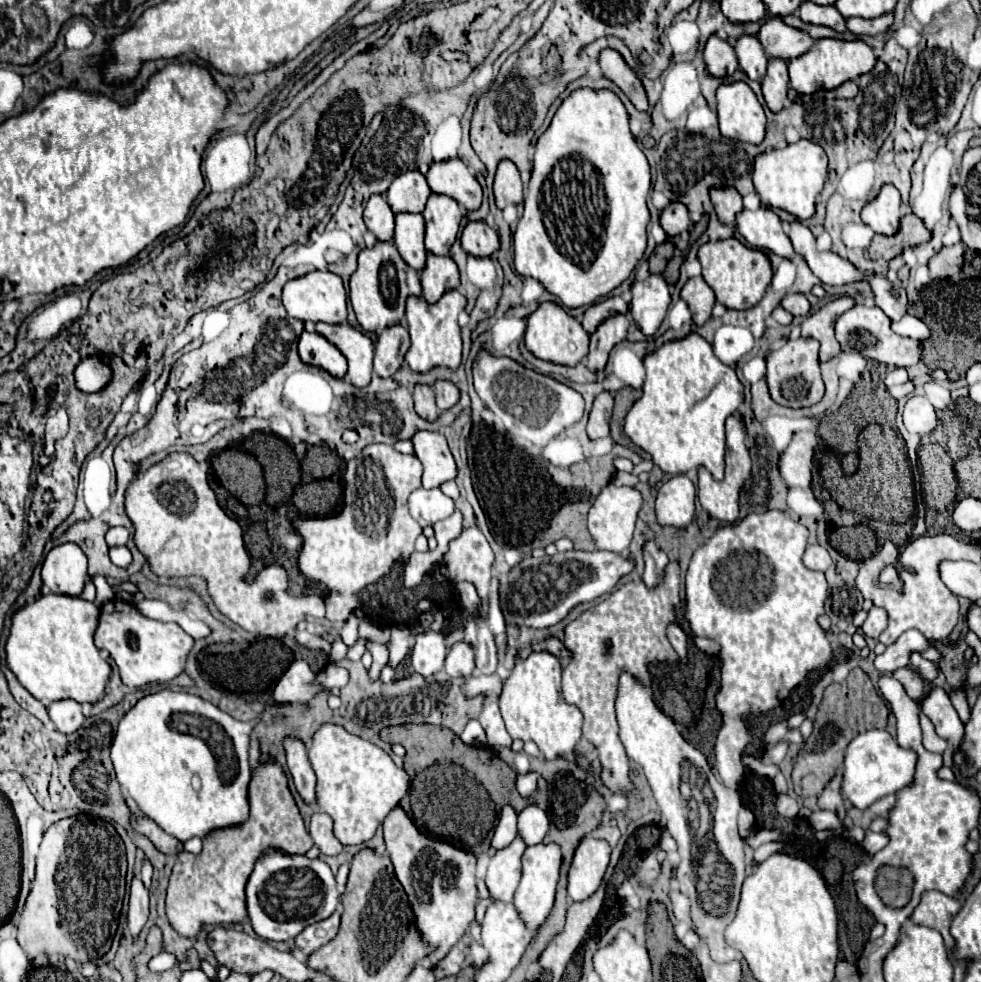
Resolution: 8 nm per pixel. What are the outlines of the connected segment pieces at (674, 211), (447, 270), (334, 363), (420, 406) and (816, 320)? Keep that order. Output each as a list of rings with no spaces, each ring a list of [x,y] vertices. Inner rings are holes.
[[[672,202],[670,206],[666,206],[664,212],[660,214],[660,224],[662,224],[664,232],[668,234],[668,238],[674,238],[674,236],[682,234],[684,230],[688,230],[690,218],[688,218],[686,206],[680,202]]]
[[[428,254],[426,268],[422,270],[422,298],[428,304],[436,304],[444,292],[450,292],[460,286],[458,266],[450,256],[432,256]]]
[[[304,330],[298,340],[298,352],[300,352],[300,360],[304,364],[318,366],[318,368],[326,370],[328,374],[332,374],[334,378],[344,378],[346,360],[334,344],[328,344],[328,340],[324,340],[324,336],[320,336],[316,332],[310,334]]]
[[[416,386],[414,388],[414,404],[416,404],[416,412],[420,418],[434,422],[440,416],[440,410],[436,406],[436,398],[430,386]]]
[[[848,296],[836,298],[828,302],[824,308],[820,308],[816,314],[808,316],[802,322],[802,338],[814,338],[820,342],[820,362],[828,362],[830,358],[840,354],[840,344],[836,344],[834,338],[834,322],[840,314],[850,310],[854,306],[854,300]]]

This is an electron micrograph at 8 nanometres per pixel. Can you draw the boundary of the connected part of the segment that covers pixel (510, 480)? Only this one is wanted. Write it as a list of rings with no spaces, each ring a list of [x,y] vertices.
[[[476,424],[468,438],[468,466],[472,470],[472,482],[478,502],[488,516],[488,528],[494,540],[502,546],[514,546],[526,556],[534,548],[546,548],[550,542],[570,538],[576,550],[592,550],[592,536],[584,524],[588,508],[596,496],[614,476],[612,458],[590,458],[566,470],[566,484],[562,488],[558,480],[560,470],[548,470],[546,466],[526,458],[510,440],[486,424]]]

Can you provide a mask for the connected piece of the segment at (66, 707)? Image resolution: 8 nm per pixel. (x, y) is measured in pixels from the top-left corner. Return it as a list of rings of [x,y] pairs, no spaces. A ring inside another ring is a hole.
[[[58,700],[56,704],[50,704],[48,714],[56,730],[62,734],[74,734],[76,730],[82,728],[84,722],[82,706],[76,704],[74,700]]]

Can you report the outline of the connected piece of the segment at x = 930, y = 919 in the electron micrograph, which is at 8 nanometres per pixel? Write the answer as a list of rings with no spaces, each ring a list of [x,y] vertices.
[[[926,892],[922,896],[922,902],[910,916],[910,922],[938,930],[944,936],[946,948],[954,950],[956,940],[950,936],[950,922],[958,914],[960,908],[962,904],[952,896],[944,896],[942,892]]]

